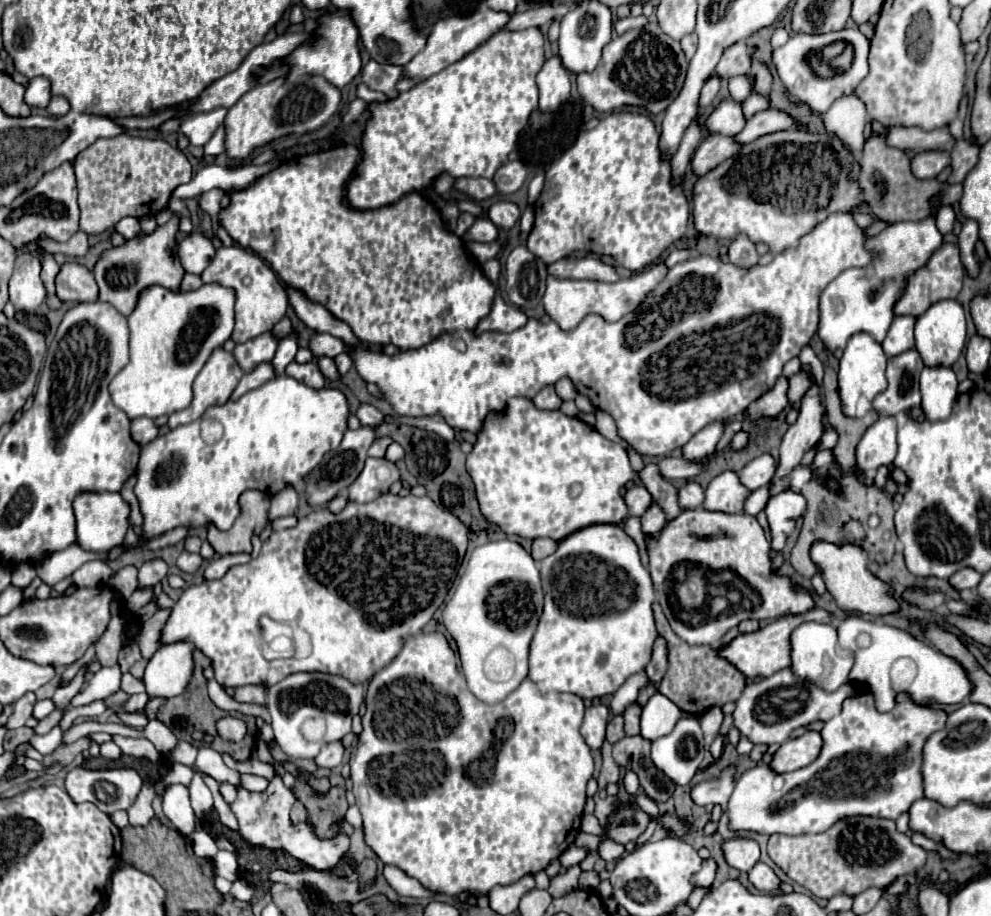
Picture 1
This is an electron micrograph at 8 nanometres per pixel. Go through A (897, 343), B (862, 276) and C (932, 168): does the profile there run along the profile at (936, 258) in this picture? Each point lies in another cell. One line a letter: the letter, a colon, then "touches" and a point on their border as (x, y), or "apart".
A: touches (906, 315)
B: touches (910, 274)
C: apart

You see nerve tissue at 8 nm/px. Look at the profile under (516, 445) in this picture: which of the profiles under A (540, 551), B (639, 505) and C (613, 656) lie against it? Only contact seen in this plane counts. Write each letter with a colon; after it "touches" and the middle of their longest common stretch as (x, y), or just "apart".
A: touches (546, 537)
B: touches (626, 506)
C: touches (589, 525)

